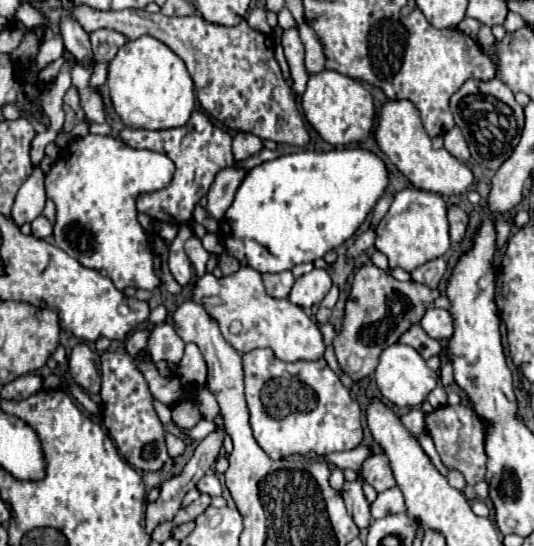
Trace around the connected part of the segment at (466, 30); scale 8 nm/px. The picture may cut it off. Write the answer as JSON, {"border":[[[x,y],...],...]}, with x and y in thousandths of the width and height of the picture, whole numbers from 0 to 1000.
{"border":[[[869,31],[869,35],[858,42],[858,57],[865,57],[869,64],[876,64],[876,68],[884,68],[884,71],[891,71],[895,53],[899,53],[899,42],[895,42],[891,35],[884,35],[884,31]]]}

